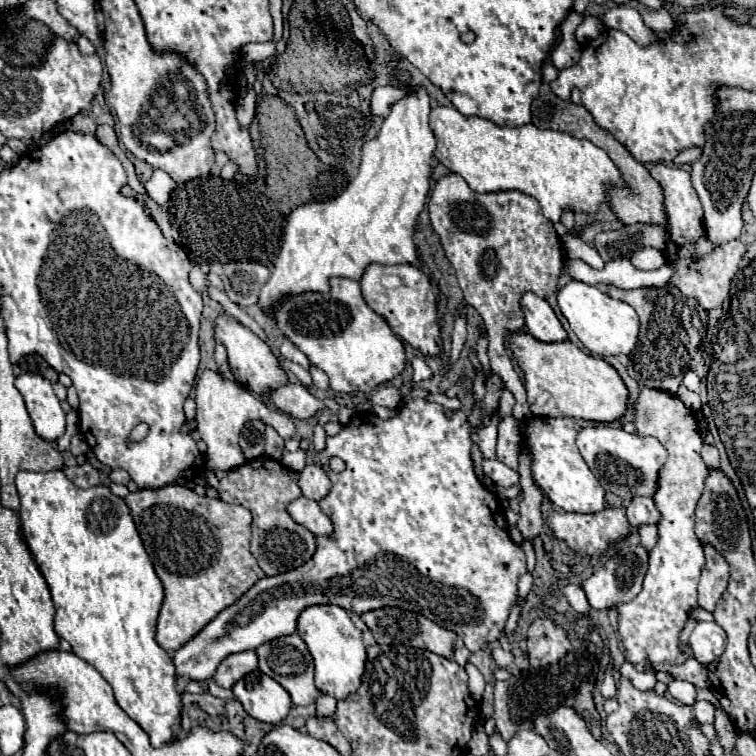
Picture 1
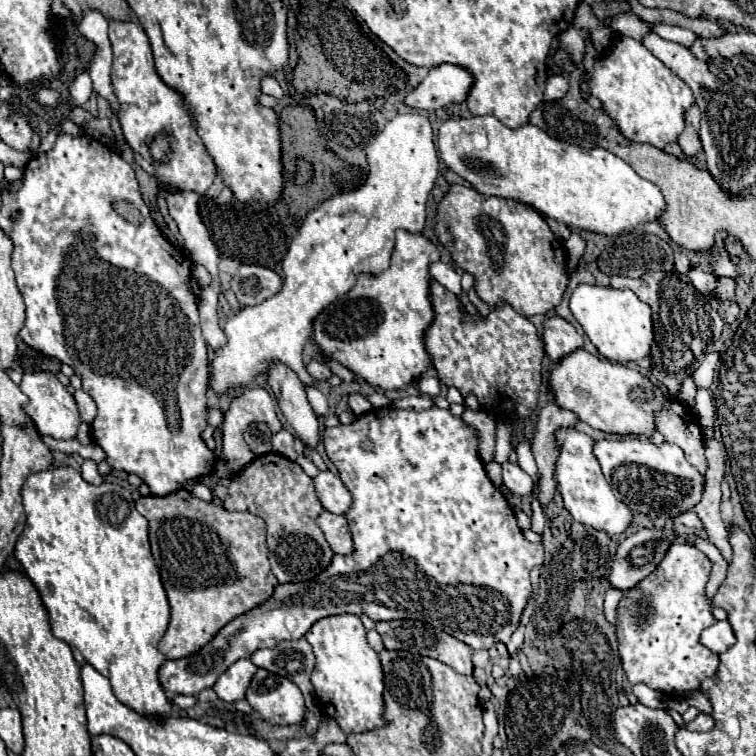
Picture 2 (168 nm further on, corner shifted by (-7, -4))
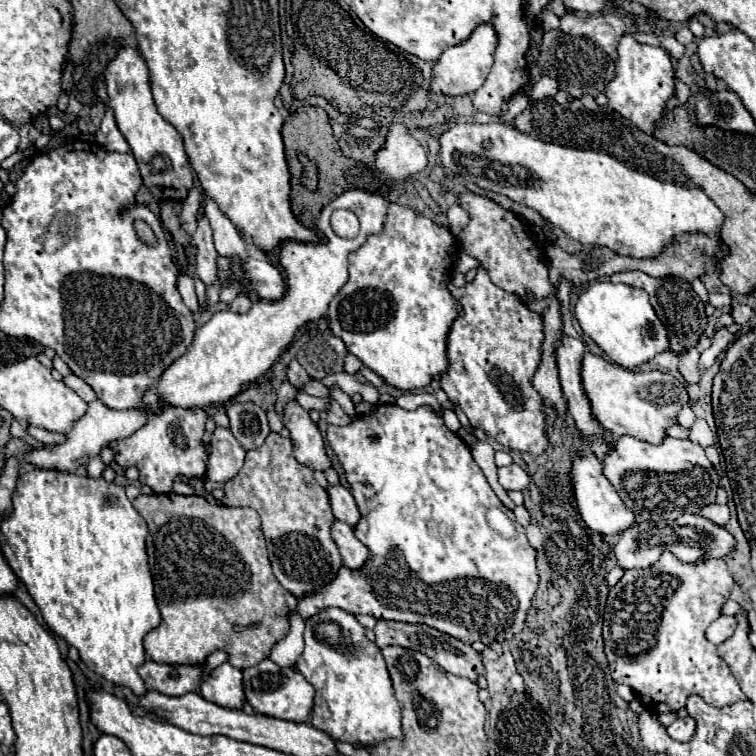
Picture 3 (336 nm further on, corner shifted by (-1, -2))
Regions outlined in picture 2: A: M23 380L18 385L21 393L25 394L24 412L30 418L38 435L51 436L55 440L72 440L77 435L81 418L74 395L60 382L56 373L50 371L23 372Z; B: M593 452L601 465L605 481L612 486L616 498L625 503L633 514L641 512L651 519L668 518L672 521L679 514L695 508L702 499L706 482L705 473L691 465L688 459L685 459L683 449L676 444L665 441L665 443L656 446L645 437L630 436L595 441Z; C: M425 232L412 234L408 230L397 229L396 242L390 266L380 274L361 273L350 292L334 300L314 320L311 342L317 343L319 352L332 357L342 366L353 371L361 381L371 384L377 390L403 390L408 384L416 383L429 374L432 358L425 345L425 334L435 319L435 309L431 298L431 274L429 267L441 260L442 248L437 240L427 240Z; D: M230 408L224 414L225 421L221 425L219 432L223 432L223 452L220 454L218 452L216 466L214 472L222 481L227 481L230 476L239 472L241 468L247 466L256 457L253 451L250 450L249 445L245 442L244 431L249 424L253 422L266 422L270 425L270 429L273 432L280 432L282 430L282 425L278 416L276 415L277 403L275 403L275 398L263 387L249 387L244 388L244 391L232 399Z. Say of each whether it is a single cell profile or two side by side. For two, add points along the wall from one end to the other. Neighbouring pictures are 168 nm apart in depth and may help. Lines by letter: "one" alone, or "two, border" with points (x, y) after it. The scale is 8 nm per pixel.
A: one
B: one
C: one
D: one

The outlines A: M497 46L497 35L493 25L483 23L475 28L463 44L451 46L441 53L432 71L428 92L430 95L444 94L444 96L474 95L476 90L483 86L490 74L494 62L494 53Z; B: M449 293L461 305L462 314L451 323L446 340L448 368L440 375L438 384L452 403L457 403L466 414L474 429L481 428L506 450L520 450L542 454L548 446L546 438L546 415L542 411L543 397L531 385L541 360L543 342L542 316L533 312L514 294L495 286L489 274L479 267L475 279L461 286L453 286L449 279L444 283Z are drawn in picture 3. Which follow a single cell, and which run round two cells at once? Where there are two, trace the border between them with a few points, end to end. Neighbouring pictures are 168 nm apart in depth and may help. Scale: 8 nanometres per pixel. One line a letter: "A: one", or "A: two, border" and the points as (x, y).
A: one
B: one

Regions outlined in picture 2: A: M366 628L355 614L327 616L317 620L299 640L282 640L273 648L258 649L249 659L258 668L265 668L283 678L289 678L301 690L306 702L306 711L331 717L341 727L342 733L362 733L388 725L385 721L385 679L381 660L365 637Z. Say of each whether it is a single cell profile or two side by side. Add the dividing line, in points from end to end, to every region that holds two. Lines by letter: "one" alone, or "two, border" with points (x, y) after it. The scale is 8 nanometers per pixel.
A: two, border (305, 637), (314, 656), (309, 681), (320, 712)

